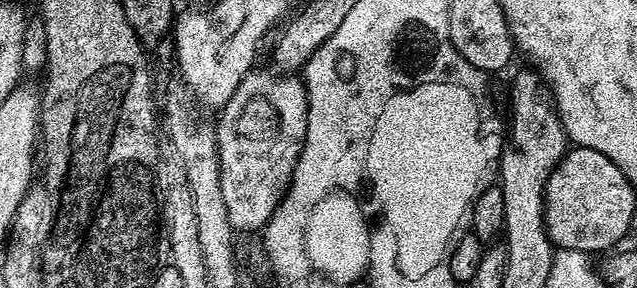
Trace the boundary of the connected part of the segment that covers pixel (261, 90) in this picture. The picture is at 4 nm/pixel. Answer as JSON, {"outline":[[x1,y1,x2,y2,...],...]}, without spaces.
{"outline":[[253,68,237,84,237,92,222,108,215,126,215,139,219,149,221,168,221,196,225,199,225,212,232,227,239,230,262,231,275,214,284,193,295,175,295,165,305,144,307,131,307,88,302,77,294,73,272,72]]}

